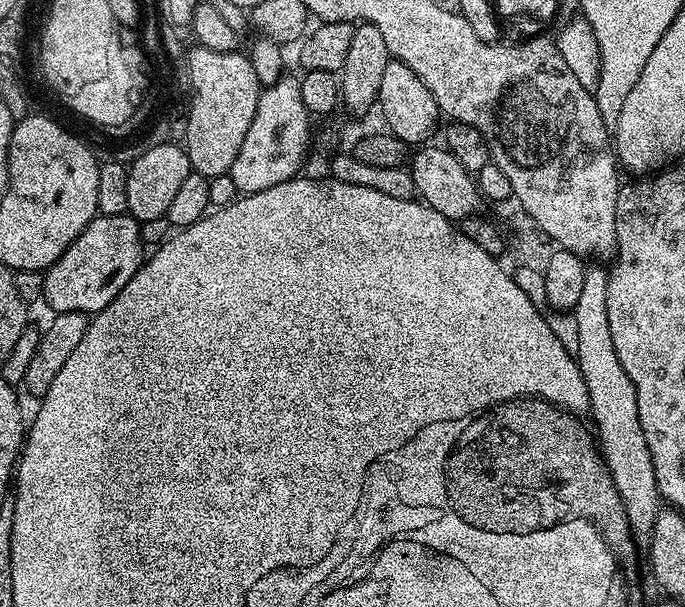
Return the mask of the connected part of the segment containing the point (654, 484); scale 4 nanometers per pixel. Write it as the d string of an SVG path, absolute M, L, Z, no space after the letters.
M592 266L585 267L584 277L582 278L582 291L578 297L578 302L574 309L576 315L576 348L574 344L574 355L576 358L576 365L582 370L582 378L586 382L586 390L590 394L590 417L596 422L595 431L598 433L598 447L603 455L605 464L608 465L608 473L614 482L614 488L618 490L618 496L622 498L622 504L626 510L628 525L632 530L632 538L637 545L648 546L652 542L652 533L656 531L656 519L662 507L662 497L658 490L658 482L654 478L654 462L650 458L650 446L646 446L646 434L642 434L642 422L638 420L638 398L634 390L634 382L630 382L630 374L626 374L626 370L622 370L622 362L618 362L618 350L614 350L614 341L610 339L610 318L606 315L606 294L608 293L608 272L605 269L592 268Z

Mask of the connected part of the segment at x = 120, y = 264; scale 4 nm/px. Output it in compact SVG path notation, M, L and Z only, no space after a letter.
M131 214L122 216L97 215L74 238L72 245L44 272L43 303L53 308L53 313L82 312L95 314L109 304L134 278L146 259L144 244L140 241L141 221Z

